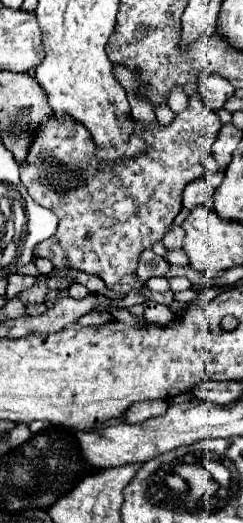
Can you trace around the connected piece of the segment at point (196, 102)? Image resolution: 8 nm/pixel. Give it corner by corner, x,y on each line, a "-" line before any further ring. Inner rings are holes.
198,92
192,94
186,110
178,112
168,126
156,122
154,128
146,128
136,120
132,120
132,124
134,132
144,138
146,152
142,152
140,156
106,162
96,160
96,142
92,140
92,134
88,132
88,128
84,128
84,124
72,120
72,116
52,114
48,116
48,120
44,120
44,124
40,124
40,132
36,132
36,140
32,140
28,156
20,168
22,182
28,188
32,200
52,210
60,220
56,234
36,246
36,258
50,260
54,268
76,268
100,276
108,288
112,288
122,276
134,274
138,256
144,250
152,248
154,242
162,240
182,208
184,186
192,180
220,170
212,156
212,146
222,128
222,122
216,112
210,112
206,108

